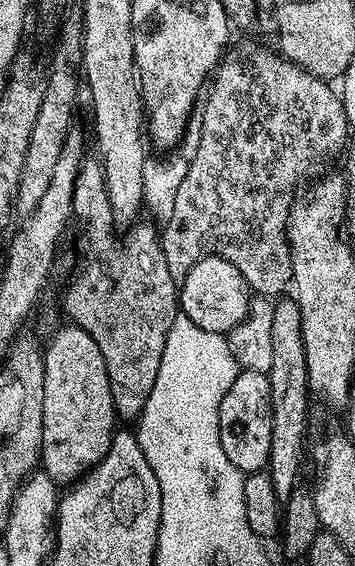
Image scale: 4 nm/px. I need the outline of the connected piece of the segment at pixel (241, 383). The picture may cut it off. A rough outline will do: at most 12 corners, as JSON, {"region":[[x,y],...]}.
{"region":[[240,369],[221,400],[225,456],[266,467],[271,401],[266,373]]}

